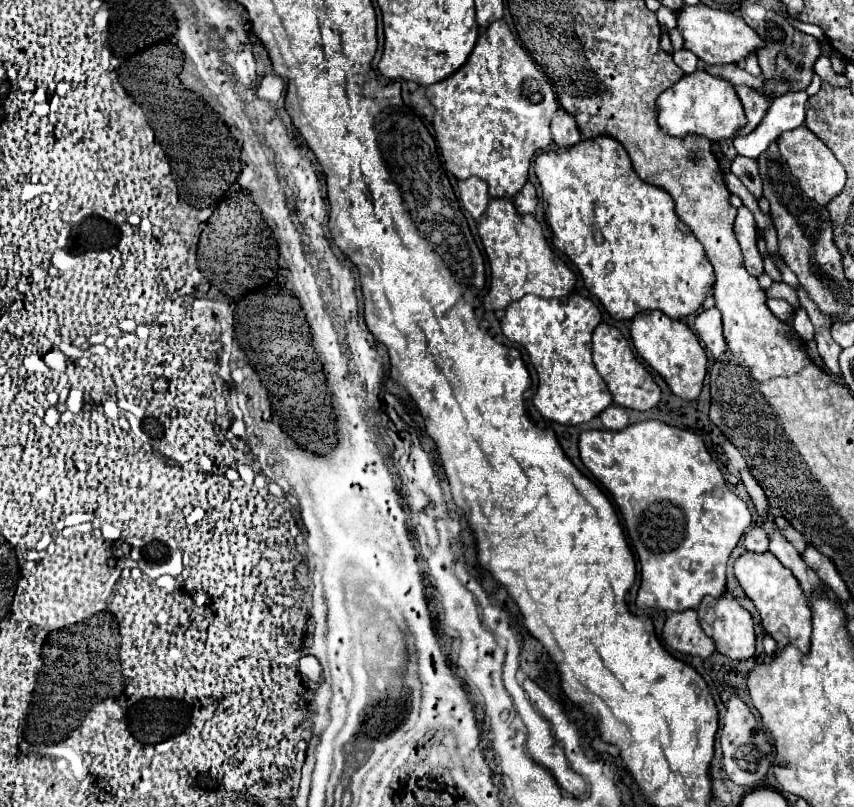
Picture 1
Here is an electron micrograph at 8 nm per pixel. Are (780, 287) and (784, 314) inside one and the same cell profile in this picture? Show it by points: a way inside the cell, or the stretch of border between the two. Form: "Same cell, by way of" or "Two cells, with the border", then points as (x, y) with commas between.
Two cells, with the border (768, 298), (786, 300), (794, 308), (794, 311)

